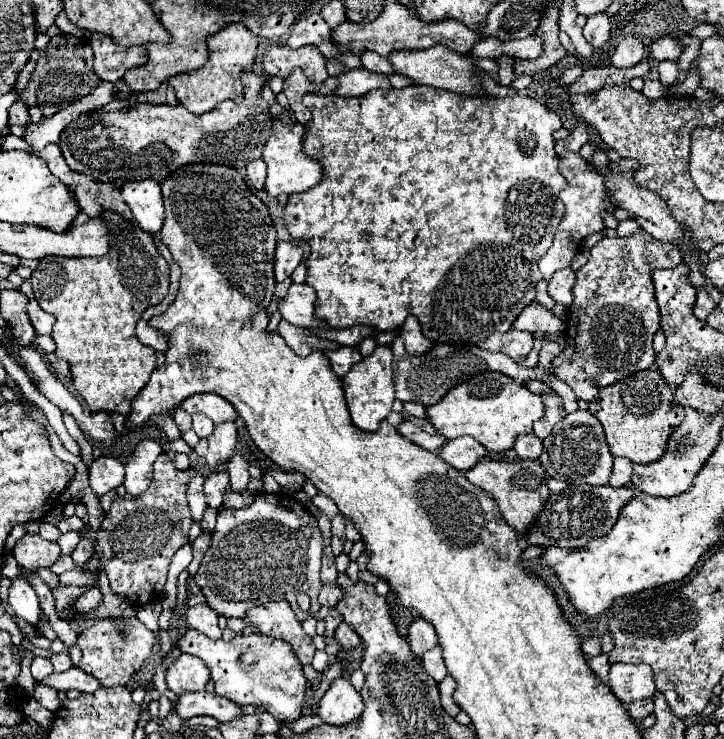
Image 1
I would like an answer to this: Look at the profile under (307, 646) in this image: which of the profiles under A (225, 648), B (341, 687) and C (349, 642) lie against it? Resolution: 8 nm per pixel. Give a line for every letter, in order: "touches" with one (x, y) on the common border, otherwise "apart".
A: touches (281, 642)
B: apart
C: apart

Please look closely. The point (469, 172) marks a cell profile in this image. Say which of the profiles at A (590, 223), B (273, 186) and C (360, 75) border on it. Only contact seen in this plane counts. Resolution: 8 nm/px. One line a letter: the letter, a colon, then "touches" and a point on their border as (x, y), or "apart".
A: touches (560, 220)
B: touches (314, 159)
C: touches (363, 95)

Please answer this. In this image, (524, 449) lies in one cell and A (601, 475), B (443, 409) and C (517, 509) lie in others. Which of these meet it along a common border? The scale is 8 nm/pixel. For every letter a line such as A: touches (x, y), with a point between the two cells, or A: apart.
A: touches (542, 449)
B: touches (519, 435)
C: touches (528, 459)

